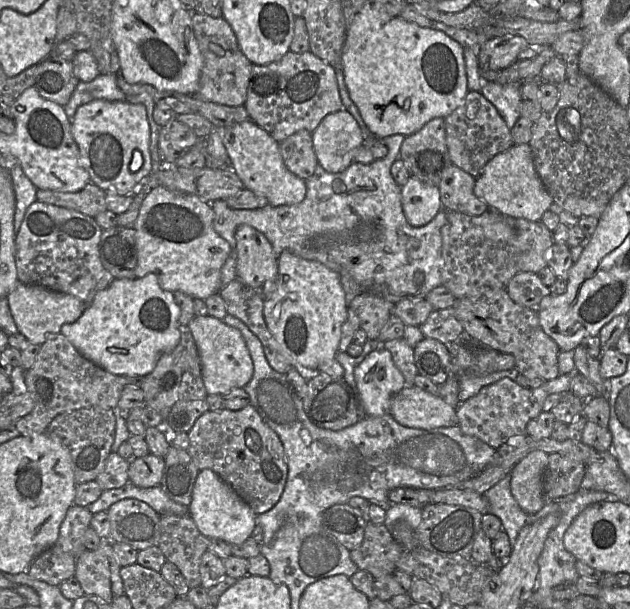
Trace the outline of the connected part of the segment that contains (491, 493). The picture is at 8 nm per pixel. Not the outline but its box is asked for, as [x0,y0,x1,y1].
[484,474,537,546]

